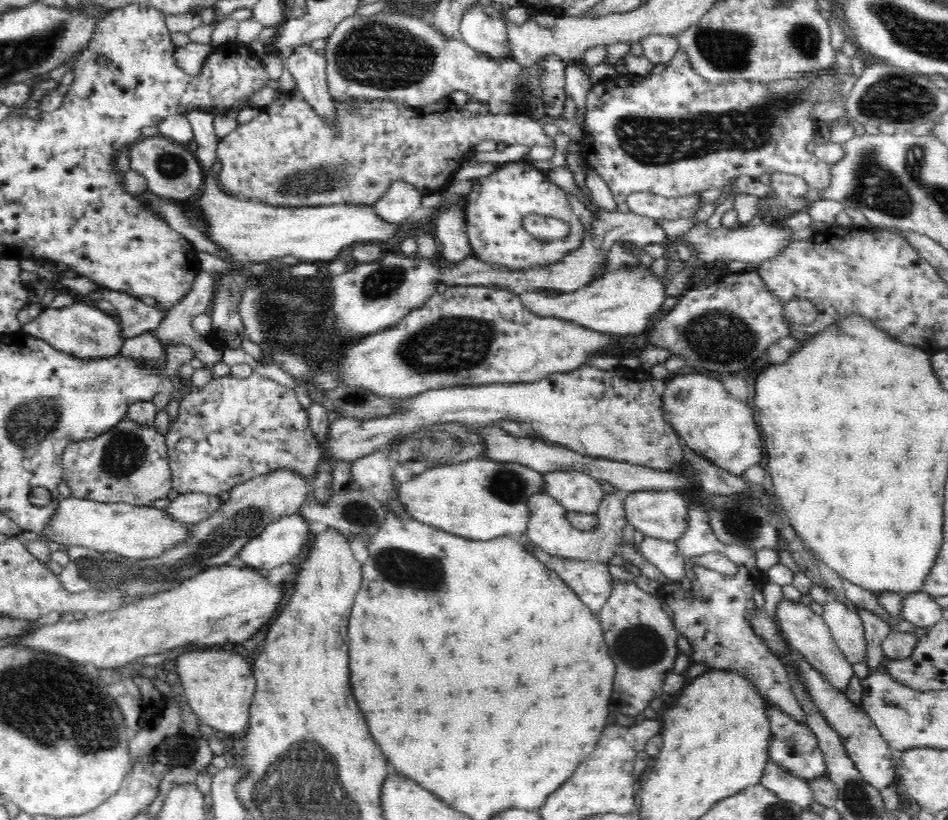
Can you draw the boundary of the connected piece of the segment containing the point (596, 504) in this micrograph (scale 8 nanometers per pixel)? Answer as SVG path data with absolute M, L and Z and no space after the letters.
M557 469L556 472L542 472L542 477L544 477L545 491L555 498L566 511L594 515L598 512L602 498L604 498L604 488L600 485L600 481L593 476L576 470L564 472L563 469Z

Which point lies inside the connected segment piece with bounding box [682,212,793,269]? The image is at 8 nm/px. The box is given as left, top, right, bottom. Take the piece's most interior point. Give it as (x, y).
(756, 241)

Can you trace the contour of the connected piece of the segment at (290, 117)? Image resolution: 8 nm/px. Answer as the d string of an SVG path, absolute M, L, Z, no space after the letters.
M296 88L292 89L289 92L284 92L280 95L280 98L278 100L274 99L274 102L270 104L270 106L264 106L262 108L262 112L259 112L258 117L254 118L249 124L239 124L236 126L236 130L232 130L230 134L226 134L222 140L219 140L218 143L218 152L217 152L217 161L222 164L222 172L218 174L218 178L220 178L220 184L224 186L224 189L222 190L228 190L228 194L232 196L241 196L241 198L248 198L252 199L253 201L260 201L261 203L266 203L270 204L272 206L278 206L278 207L324 207L328 205L333 205L333 204L340 204L344 203L346 206L368 206L368 205L373 205L377 200L380 200L382 198L382 195L386 192L388 192L388 188L392 186L394 183L404 183L404 184L412 184L413 188L417 189L417 192L420 192L422 195L427 195L429 193L437 193L444 188L447 187L447 185L451 182L453 182L453 176L456 170L458 170L461 166L462 163L466 161L466 156L471 152L472 148L480 144L480 142L484 142L484 140L492 140L496 143L498 142L504 142L506 145L509 144L524 144L524 146L548 146L548 148L554 148L556 150L556 143L554 143L554 137L550 137L544 133L544 127L543 127L543 122L538 121L535 116L530 116L528 114L522 114L518 116L514 115L492 115L489 112L486 112L485 110L479 114L480 118L462 118L462 112L458 112L458 110L454 110L456 106L454 104L448 104L448 102L440 102L442 106L446 106L446 110L444 112L434 112L434 114L424 114L422 118L414 118L414 114L412 112L384 112L384 102L380 102L380 100L370 100L370 104L362 104L360 108L356 108L356 110L350 110L346 104L352 104L352 103L345 103L345 104L340 104L340 108L338 108L338 122L340 122L340 134L336 136L334 134L334 126L330 124L330 122L326 122L326 120L330 120L330 117L320 117L320 114L316 113L314 108L306 103L304 100L303 94L296 90Z

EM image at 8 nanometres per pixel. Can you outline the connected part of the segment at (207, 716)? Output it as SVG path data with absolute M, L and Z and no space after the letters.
M204 650L182 654L176 662L188 704L203 724L223 737L245 734L249 725L249 708L256 692L256 679L252 678L252 665L243 655L233 651Z

